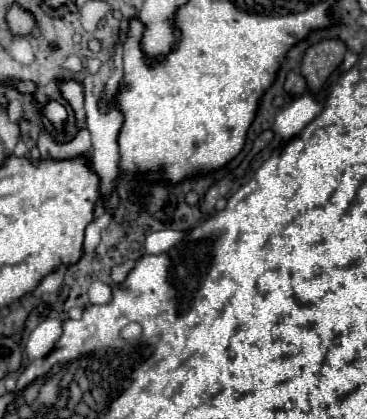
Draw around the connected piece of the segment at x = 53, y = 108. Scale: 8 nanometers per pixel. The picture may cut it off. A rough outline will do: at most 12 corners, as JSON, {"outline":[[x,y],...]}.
{"outline":[[48,101],[44,115],[56,129],[66,121],[64,105]]}

